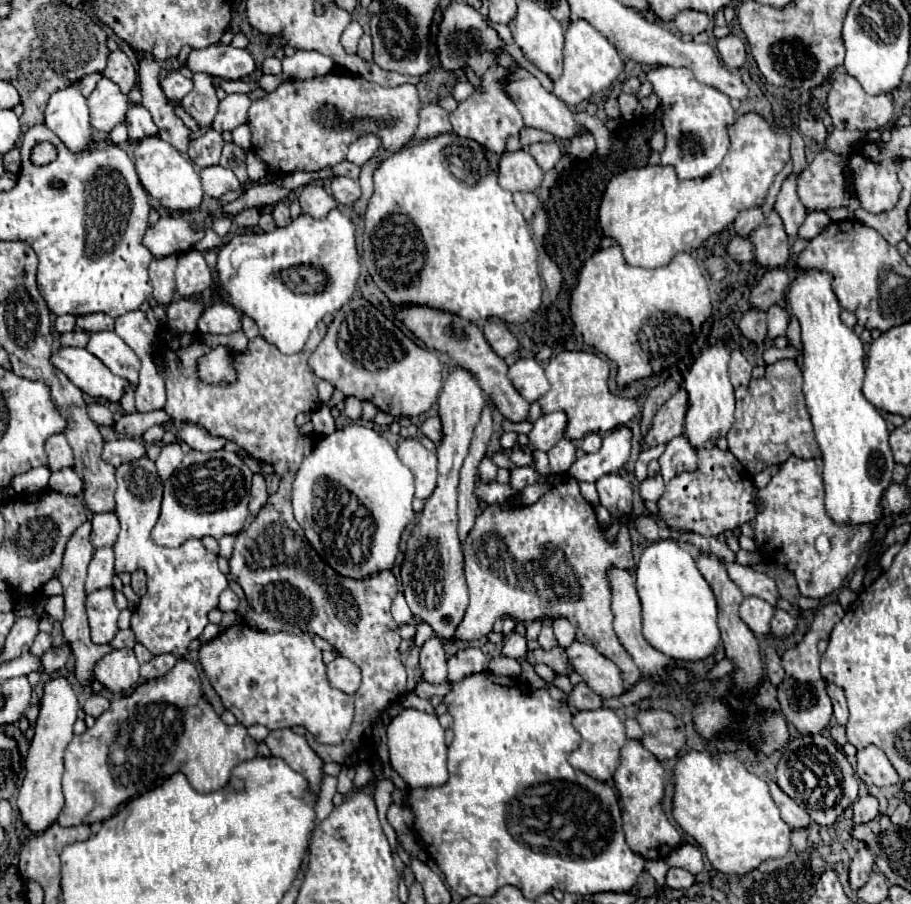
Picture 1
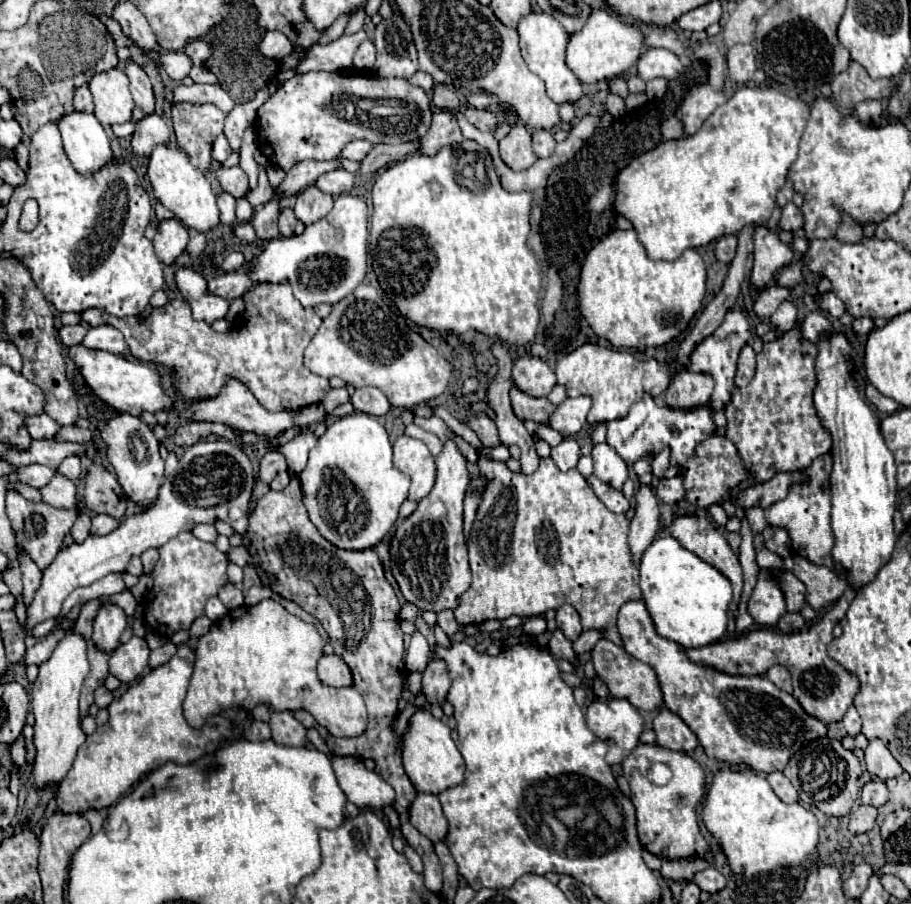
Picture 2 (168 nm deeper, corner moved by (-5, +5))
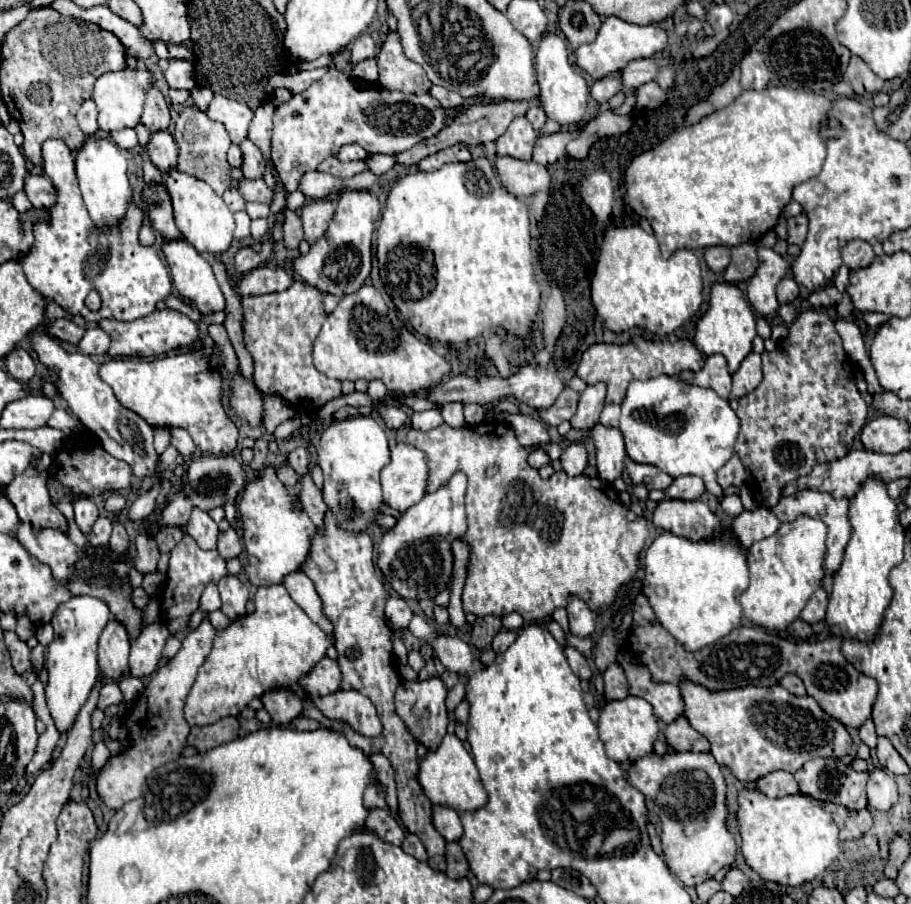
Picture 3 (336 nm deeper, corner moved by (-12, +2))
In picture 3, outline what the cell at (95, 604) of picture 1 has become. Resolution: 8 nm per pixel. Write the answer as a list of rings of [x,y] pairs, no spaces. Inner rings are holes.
[[[110,618],[104,632],[98,640],[98,666],[102,676],[120,680],[128,674],[128,654],[130,654],[130,638],[126,628]]]

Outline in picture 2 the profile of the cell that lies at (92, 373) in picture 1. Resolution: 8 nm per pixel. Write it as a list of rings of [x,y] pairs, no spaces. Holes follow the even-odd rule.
[[[73,345],[69,347],[69,357],[77,365],[79,373],[83,375],[87,387],[95,393],[95,397],[109,407],[129,413],[129,415],[141,415],[141,411],[167,411],[171,407],[171,399],[161,391],[159,387],[159,373],[155,373],[147,363],[141,361],[127,361],[121,357],[115,357],[107,351],[89,349],[85,345]]]

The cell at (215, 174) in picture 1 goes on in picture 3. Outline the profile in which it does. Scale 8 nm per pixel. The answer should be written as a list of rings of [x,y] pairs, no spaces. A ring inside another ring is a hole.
[[[242,180],[238,190],[248,202],[262,202],[270,206],[274,200],[274,190],[266,186],[264,180]]]

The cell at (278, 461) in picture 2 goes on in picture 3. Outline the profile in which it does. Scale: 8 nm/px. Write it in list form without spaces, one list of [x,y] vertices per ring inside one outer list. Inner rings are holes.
[[[296,448],[288,454],[288,463],[300,476],[304,476],[309,472],[310,464],[312,464],[312,454],[308,448]]]

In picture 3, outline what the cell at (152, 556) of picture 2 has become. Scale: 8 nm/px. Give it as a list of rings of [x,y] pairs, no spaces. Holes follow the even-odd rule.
[[[162,528],[154,538],[158,542],[160,552],[164,554],[164,552],[170,552],[182,540],[182,536],[184,536],[182,528]]]

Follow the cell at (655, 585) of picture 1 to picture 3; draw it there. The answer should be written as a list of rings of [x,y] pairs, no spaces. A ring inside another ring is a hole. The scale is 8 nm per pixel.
[[[724,526],[722,534],[698,542],[676,536],[672,532],[662,532],[658,538],[652,540],[644,554],[644,574],[646,576],[642,580],[642,594],[648,598],[660,624],[674,636],[678,644],[688,648],[688,652],[716,642],[740,624],[742,610],[736,602],[736,594],[746,590],[748,586],[748,560],[746,550],[740,546],[740,540],[732,532],[732,528]]]

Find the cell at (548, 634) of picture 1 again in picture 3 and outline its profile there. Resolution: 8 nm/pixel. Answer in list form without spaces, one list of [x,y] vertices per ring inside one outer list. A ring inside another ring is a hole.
[[[568,646],[564,652],[566,652],[566,658],[568,658],[568,664],[570,664],[572,672],[574,672],[578,678],[582,678],[582,680],[590,680],[592,670],[590,670],[586,658],[584,658],[578,650],[574,650],[574,648],[570,648],[570,646]]]

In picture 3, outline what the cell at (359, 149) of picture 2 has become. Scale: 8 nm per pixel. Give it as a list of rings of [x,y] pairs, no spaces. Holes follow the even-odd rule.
[[[350,144],[350,146],[340,148],[340,152],[338,152],[336,158],[338,158],[338,160],[344,160],[344,162],[348,162],[348,160],[366,160],[368,154],[366,154],[366,150],[364,150],[362,146]]]

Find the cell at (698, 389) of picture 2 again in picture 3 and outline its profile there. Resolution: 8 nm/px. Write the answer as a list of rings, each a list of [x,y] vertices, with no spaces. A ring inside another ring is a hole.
[[[712,354],[706,358],[706,364],[702,366],[700,372],[694,374],[694,384],[702,386],[702,388],[712,388],[714,392],[718,392],[720,396],[728,398],[730,388],[732,388],[732,376],[728,372],[728,364],[726,358],[720,354]]]

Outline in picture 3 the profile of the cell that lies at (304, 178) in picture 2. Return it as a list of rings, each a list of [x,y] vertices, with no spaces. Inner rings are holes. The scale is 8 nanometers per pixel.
[[[326,158],[326,160],[318,166],[320,172],[328,172],[328,174],[332,174],[332,176],[336,176],[336,178],[342,178],[342,180],[352,178],[352,176],[358,174],[358,172],[364,172],[366,168],[368,168],[368,166],[366,166],[366,160],[340,162],[338,158]]]

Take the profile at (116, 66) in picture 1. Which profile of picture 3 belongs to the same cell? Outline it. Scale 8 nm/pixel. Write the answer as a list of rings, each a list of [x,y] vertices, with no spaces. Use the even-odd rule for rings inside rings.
[[[152,86],[146,94],[146,106],[142,112],[142,124],[146,126],[146,130],[150,134],[160,132],[160,130],[168,130],[170,126],[170,112],[166,106],[166,100],[162,96],[162,92]]]

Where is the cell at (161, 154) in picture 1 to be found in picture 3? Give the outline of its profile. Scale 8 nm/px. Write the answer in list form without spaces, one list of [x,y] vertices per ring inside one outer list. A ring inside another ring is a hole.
[[[172,170],[168,174],[166,188],[168,188],[172,204],[174,204],[174,218],[176,218],[176,226],[180,230],[182,238],[188,244],[192,244],[192,248],[196,248],[200,254],[220,256],[222,252],[226,252],[232,242],[234,216],[228,210],[228,206],[224,204],[224,200],[218,194],[214,194],[212,188],[208,184],[204,184],[202,180],[188,176],[184,172],[178,172],[178,170]]]

